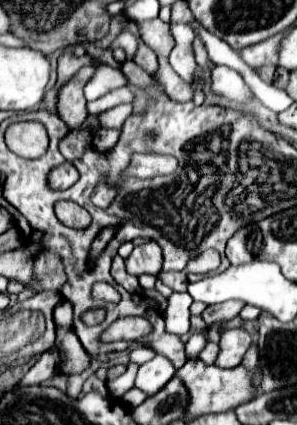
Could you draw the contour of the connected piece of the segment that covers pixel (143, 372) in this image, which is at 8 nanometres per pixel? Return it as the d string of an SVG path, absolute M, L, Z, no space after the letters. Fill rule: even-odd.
M155 354L153 360L139 366L135 386L147 394L159 392L175 374L175 366L171 366L171 360L163 354Z

